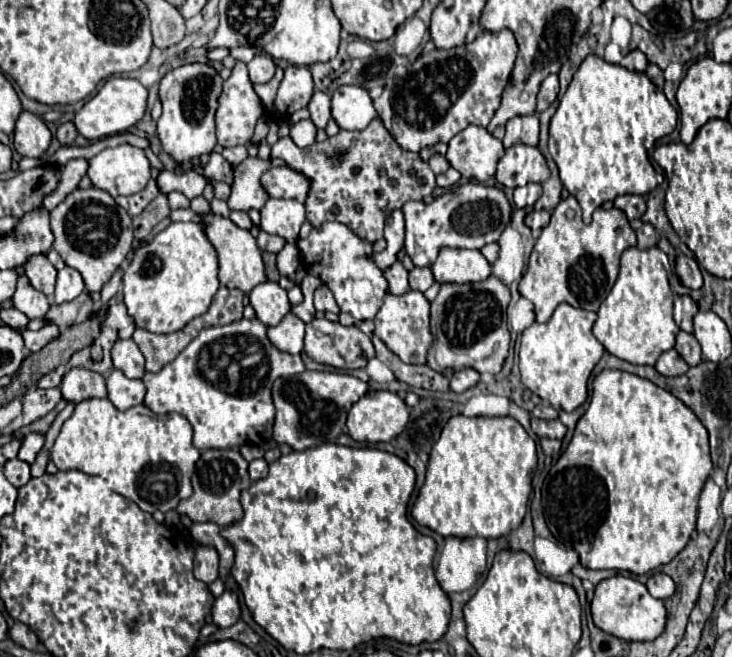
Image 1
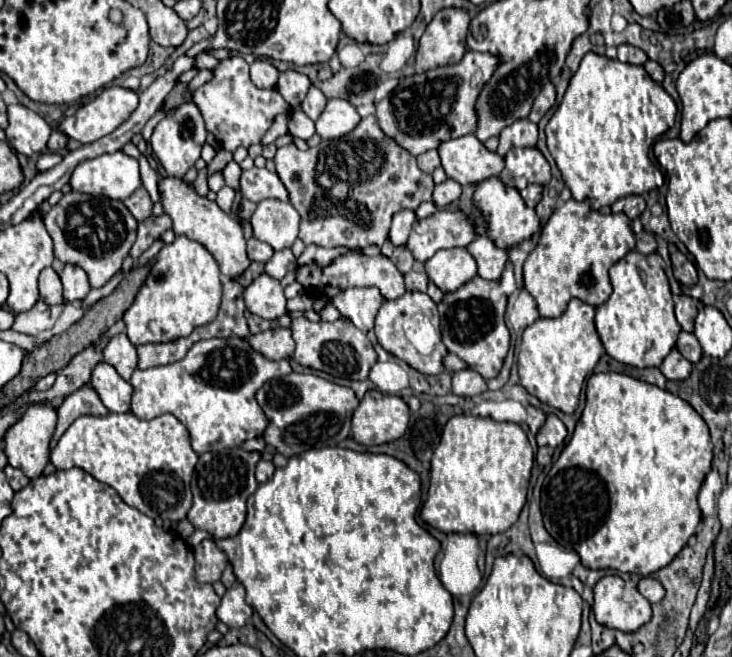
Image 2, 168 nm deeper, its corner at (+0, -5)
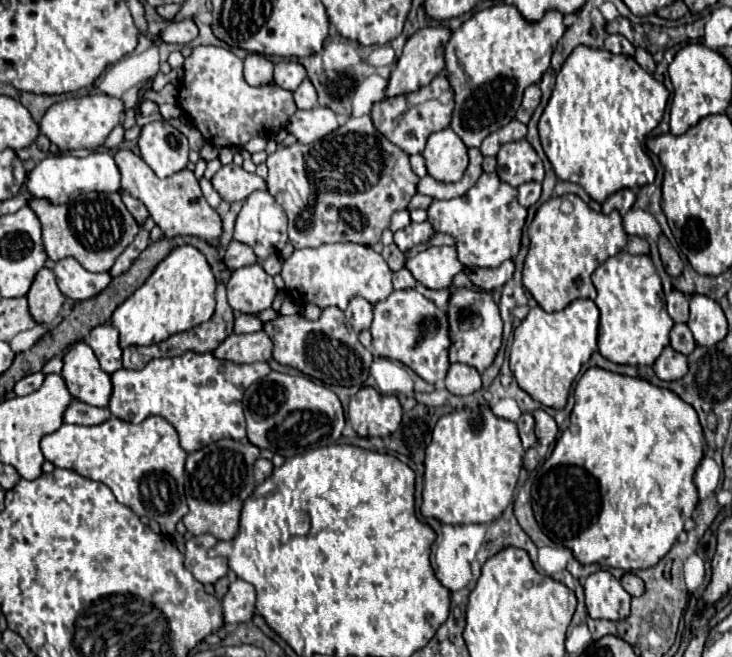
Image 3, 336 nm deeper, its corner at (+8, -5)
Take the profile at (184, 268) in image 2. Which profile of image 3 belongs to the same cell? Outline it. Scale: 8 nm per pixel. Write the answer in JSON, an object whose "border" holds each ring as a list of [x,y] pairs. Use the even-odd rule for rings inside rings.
{"border":[[[194,246],[174,248],[152,272],[152,276],[112,314],[112,326],[120,332],[120,348],[152,346],[172,334],[190,330],[214,314],[216,280],[204,254]]]}

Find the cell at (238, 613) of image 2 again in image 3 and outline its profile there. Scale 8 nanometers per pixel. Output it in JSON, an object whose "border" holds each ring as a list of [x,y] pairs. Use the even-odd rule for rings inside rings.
{"border":[[[234,578],[232,584],[230,584],[228,594],[222,600],[224,622],[226,624],[242,624],[242,622],[252,620],[254,602],[256,602],[254,586],[240,580],[240,578]]]}

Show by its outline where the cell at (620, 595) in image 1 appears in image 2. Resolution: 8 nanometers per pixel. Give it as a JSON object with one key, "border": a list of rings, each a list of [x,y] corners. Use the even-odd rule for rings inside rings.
{"border":[[[620,576],[600,578],[593,592],[592,611],[596,622],[606,628],[632,634],[652,618],[650,602],[638,590],[630,590],[630,596],[626,596],[626,584]]]}

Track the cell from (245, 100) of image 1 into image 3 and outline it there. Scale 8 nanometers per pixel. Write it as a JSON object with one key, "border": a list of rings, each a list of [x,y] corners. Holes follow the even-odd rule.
{"border":[[[194,46],[182,68],[184,76],[178,104],[190,116],[204,140],[216,148],[242,146],[254,136],[270,138],[276,130],[282,130],[288,118],[298,110],[290,90],[284,90],[274,82],[258,88],[250,86],[242,76],[242,60],[228,48]]]}

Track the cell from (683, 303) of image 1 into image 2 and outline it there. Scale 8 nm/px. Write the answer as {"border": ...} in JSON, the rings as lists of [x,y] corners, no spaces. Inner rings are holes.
{"border":[[[680,294],[675,298],[674,312],[678,324],[682,326],[684,332],[692,332],[694,330],[694,321],[696,318],[696,304],[690,296]]]}

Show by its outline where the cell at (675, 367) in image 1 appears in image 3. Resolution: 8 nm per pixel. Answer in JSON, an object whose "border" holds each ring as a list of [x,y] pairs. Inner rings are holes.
{"border":[[[666,346],[652,368],[660,380],[678,380],[688,372],[688,360],[684,354],[672,350],[672,346]]]}

